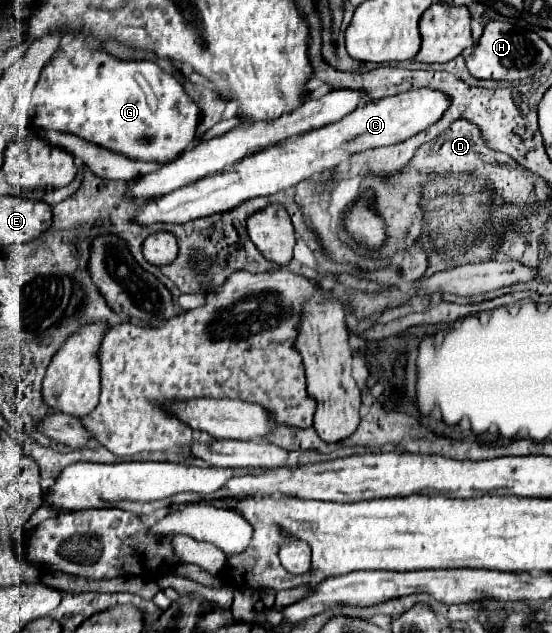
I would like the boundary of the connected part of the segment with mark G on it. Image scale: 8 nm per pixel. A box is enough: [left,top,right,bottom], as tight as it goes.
[29,36,199,164]

